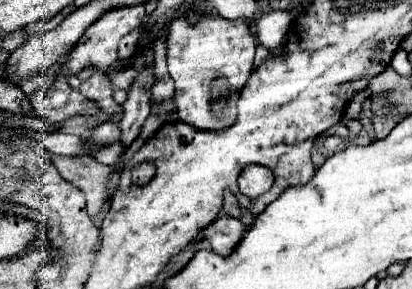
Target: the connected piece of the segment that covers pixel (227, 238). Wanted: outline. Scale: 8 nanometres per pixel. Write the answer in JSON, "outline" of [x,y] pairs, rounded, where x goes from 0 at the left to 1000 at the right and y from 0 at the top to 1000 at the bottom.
{"outline":[[[529,751],[500,792],[510,792],[510,820],[500,827],[515,848],[515,869],[529,882],[558,882],[558,869],[568,869],[568,855],[578,848],[578,827],[587,827],[597,799],[597,785],[563,751]]]}

